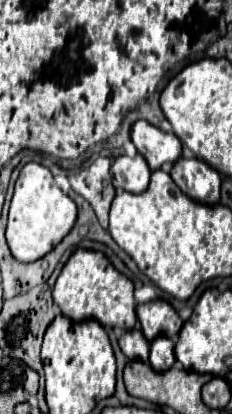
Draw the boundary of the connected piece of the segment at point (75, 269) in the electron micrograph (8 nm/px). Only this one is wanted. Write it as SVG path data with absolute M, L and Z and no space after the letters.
M78 249L58 275L52 295L62 315L66 315L72 321L96 319L98 323L102 323L102 327L120 327L120 329L134 329L136 325L136 303L132 281L122 273L118 273L112 267L112 263L98 251Z

